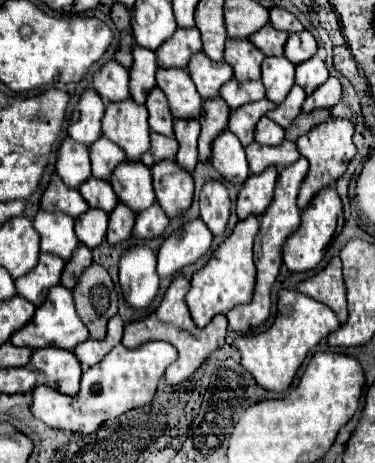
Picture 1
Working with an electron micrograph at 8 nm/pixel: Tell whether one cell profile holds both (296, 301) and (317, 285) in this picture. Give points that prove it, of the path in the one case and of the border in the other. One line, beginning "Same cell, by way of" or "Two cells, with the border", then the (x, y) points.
Two cells, with the border (297, 289), (302, 294), (329, 306), (338, 317), (341, 325)

